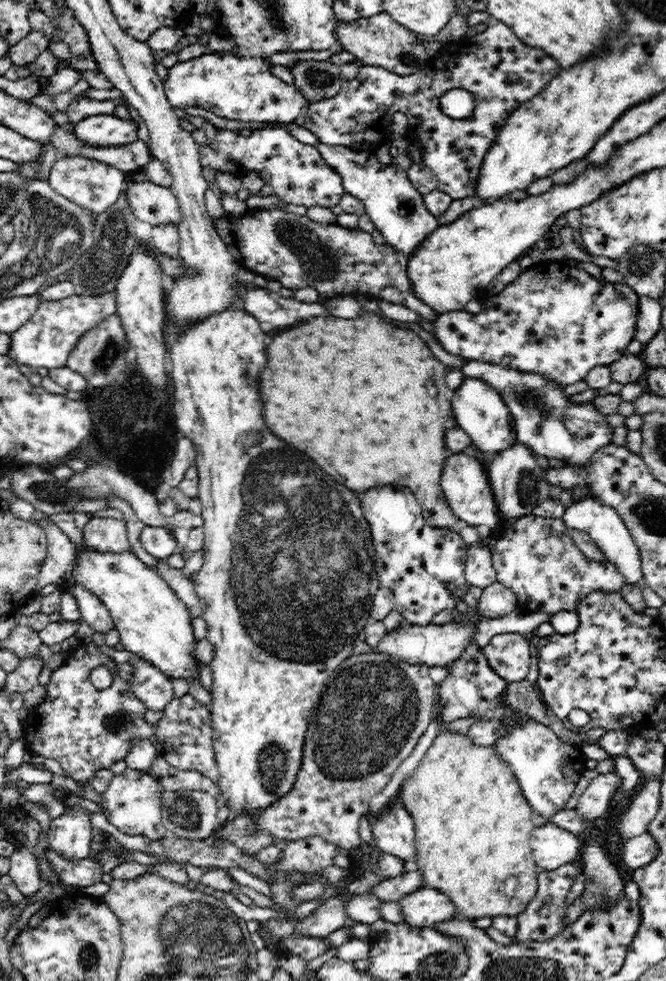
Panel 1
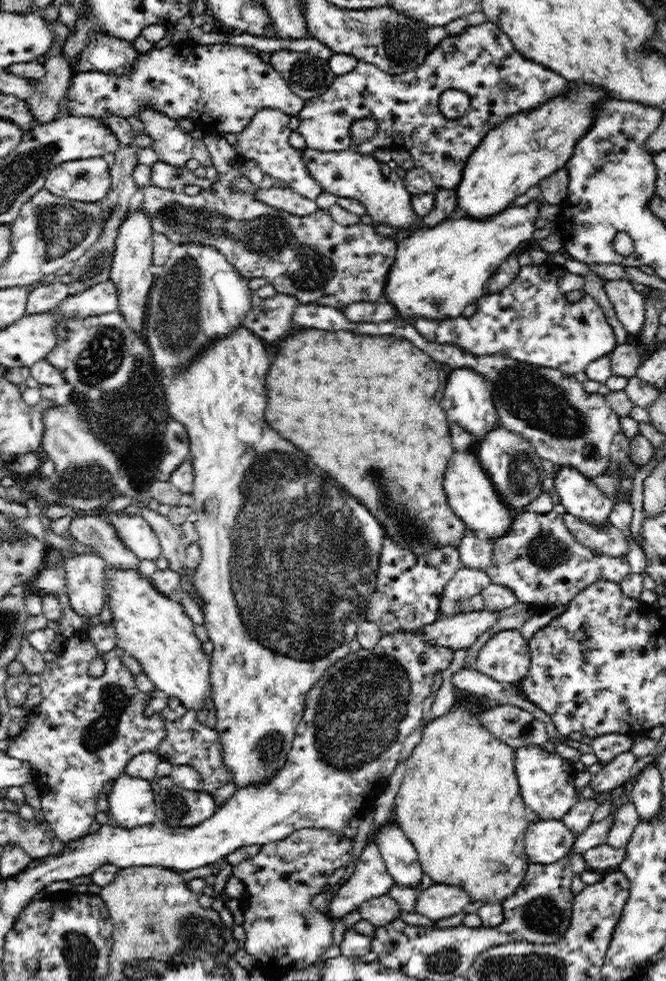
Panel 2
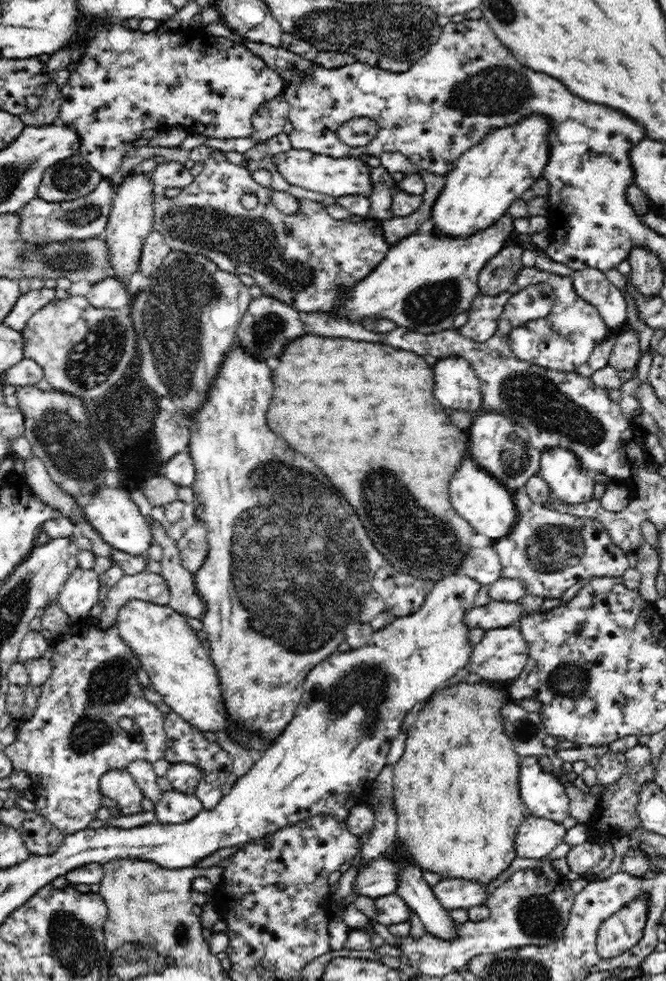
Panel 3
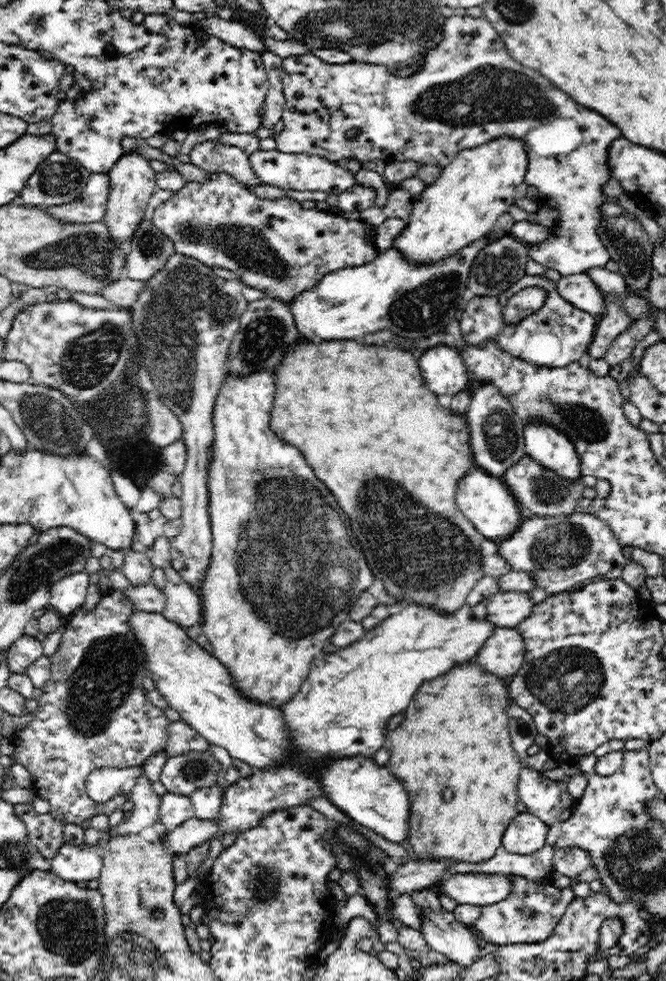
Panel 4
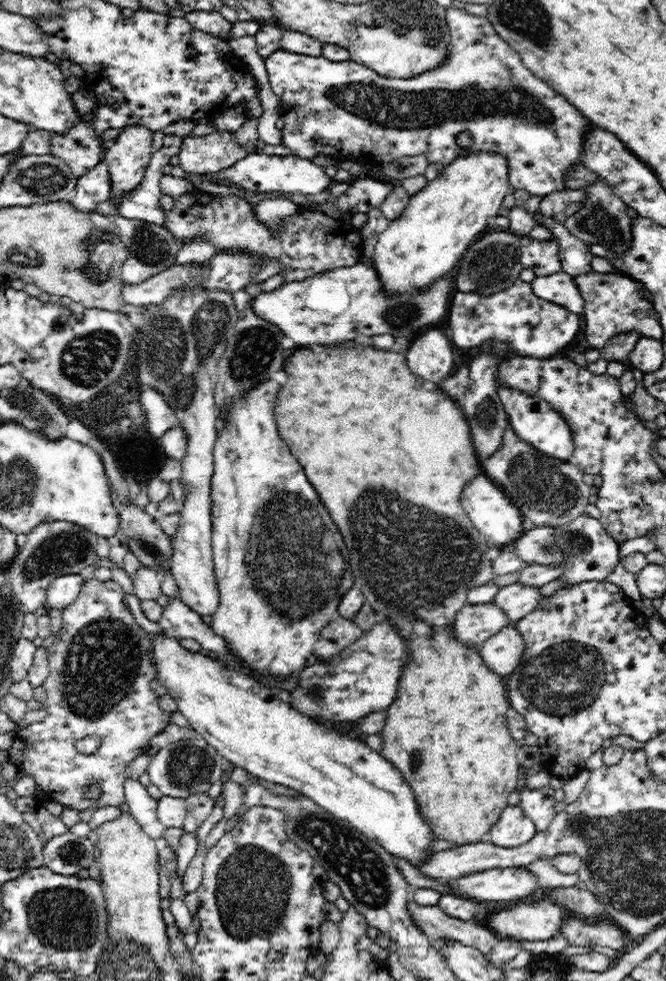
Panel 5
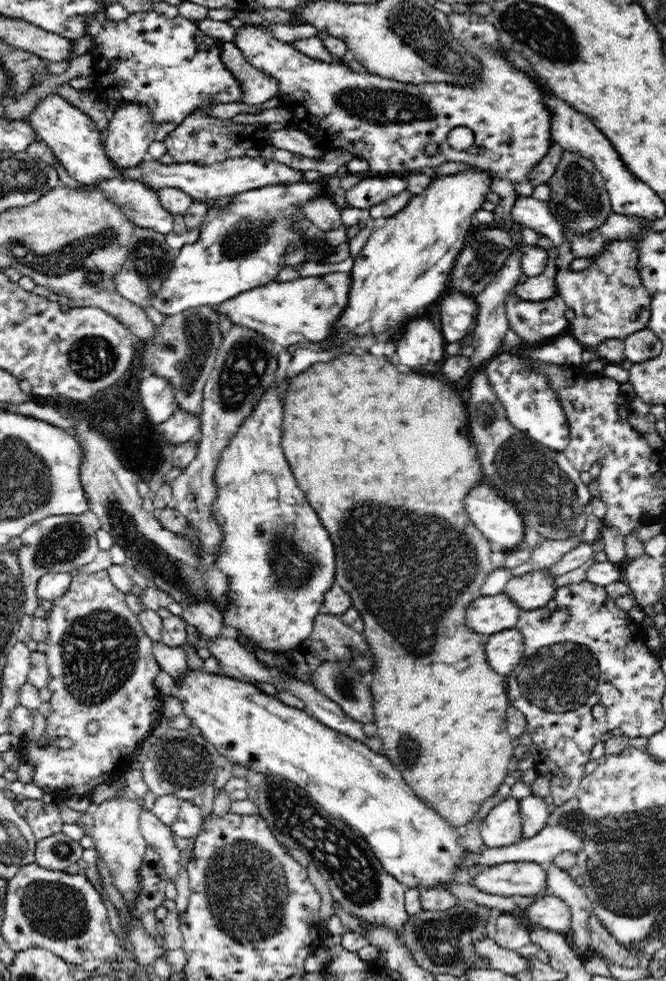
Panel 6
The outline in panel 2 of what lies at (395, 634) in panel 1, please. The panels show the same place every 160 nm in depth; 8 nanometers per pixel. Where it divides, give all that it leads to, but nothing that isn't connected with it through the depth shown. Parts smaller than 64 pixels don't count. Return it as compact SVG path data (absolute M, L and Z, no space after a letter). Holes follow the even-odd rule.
M488 610L460 612L453 618L436 620L421 627L420 633L428 645L442 645L454 652L460 648L468 649L480 634L498 622L499 617L500 612Z

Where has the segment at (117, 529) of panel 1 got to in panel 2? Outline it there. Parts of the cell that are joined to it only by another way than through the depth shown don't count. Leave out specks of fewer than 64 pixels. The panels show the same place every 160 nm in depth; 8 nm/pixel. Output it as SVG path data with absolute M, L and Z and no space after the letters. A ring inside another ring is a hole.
M93 514L73 516L70 536L77 542L97 551L108 568L136 568L139 559L118 539L114 527L101 516Z

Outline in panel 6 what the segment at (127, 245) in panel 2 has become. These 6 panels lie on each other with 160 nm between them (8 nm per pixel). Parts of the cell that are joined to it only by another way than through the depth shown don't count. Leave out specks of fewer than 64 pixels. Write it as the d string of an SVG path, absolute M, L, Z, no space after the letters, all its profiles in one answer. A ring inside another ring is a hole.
M138 104L120 105L112 115L104 136L100 136L104 143L104 153L108 155L108 160L112 161L114 168L135 168L140 162L149 158L147 150L155 140L156 130L158 130L158 126L153 122L148 107Z

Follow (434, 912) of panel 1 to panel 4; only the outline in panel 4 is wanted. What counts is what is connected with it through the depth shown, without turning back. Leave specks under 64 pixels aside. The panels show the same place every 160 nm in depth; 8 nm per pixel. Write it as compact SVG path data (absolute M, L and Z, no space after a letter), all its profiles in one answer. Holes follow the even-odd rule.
M502 873L453 874L437 884L439 893L458 904L491 905L508 898L512 890L510 875Z

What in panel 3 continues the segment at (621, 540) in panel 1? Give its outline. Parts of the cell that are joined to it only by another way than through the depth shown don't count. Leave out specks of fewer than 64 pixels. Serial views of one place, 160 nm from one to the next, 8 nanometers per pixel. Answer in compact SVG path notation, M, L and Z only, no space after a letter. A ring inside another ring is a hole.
M558 448L542 451L539 467L552 498L572 505L596 500L592 492L596 482L574 453Z

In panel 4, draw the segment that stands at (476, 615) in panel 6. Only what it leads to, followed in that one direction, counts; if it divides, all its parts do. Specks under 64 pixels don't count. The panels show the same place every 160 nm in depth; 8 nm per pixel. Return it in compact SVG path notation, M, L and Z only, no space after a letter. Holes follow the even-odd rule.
M410 603L392 610L386 620L371 630L366 630L364 636L350 646L338 648L333 653L318 654L313 658L311 670L300 691L282 708L285 728L288 729L288 754L285 755L284 762L262 769L254 767L254 773L248 778L239 779L228 786L220 806L220 822L194 816L174 828L174 832L170 832L164 840L166 846L170 844L172 848L170 855L184 854L188 852L188 848L194 848L212 836L220 840L218 836L224 836L228 832L244 833L248 829L255 829L264 818L268 818L268 814L274 814L277 810L308 805L316 797L327 798L327 795L323 794L323 768L332 760L356 756L373 758L378 748L386 744L386 722L394 714L405 710L425 682L446 676L456 665L472 660L484 646L486 639L492 636L492 632L494 628L478 622L470 606L446 612L424 607L424 604Z

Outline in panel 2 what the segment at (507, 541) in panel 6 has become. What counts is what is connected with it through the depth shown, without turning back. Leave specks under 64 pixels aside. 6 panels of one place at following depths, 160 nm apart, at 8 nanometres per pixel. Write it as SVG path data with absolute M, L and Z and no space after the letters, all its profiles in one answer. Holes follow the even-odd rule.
M454 453L448 462L444 490L448 494L448 502L452 510L464 521L466 528L478 536L490 540L498 539L505 535L512 524L512 512L500 498L494 483L486 474L478 457L472 453Z

